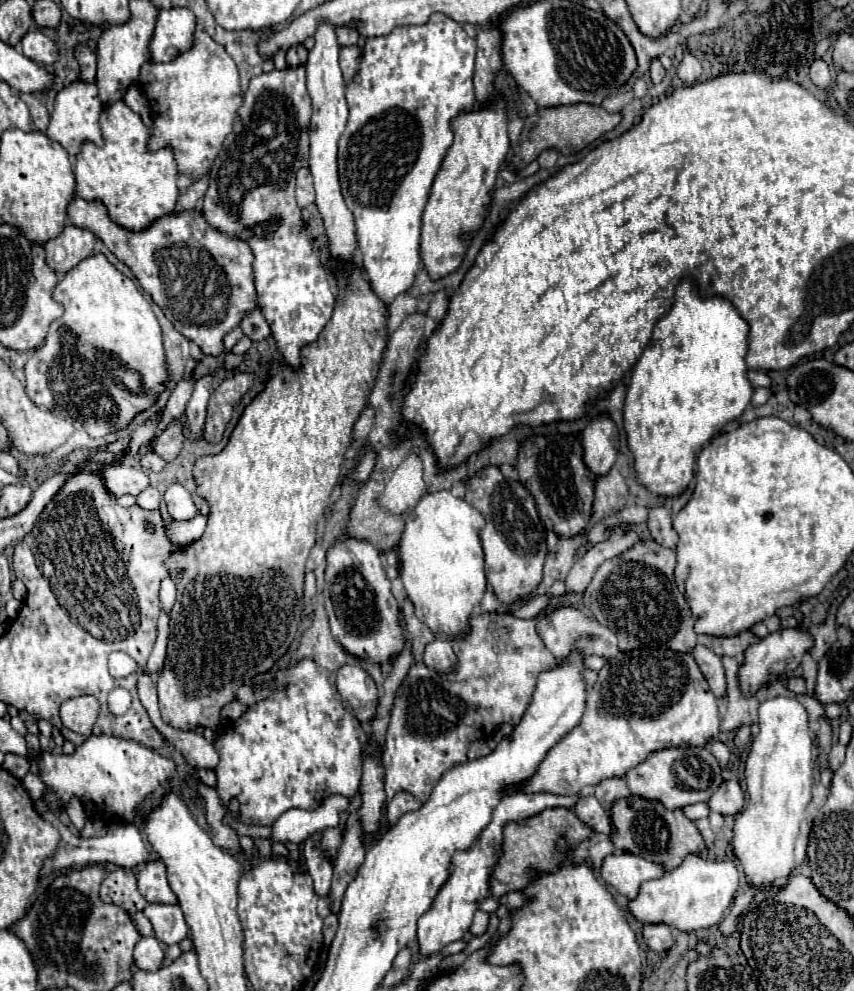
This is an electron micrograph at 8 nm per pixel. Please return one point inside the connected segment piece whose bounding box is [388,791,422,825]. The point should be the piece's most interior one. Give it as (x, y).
(403, 802)

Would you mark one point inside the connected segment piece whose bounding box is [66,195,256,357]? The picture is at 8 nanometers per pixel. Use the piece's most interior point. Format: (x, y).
(202, 280)

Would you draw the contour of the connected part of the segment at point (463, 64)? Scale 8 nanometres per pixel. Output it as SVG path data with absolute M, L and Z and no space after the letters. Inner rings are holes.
M432 13L430 21L424 25L402 25L396 27L392 33L388 35L380 35L380 37L368 37L366 45L362 49L362 59L360 59L360 69L354 75L354 79L346 85L346 101L350 107L350 117L348 117L348 125L338 141L338 171L340 171L340 185L342 185L342 197L348 205L348 209L354 215L354 225L356 225L356 237L358 237L358 251L362 255L362 267L368 275L368 281L372 283L374 293L388 305L392 303L392 299L400 293L406 293L410 289L410 285L416 279L416 273L420 269L420 217L424 211L424 205L428 201L428 193L432 187L432 181L442 165L442 159L448 151L448 147L452 145L452 129L450 129L450 121L452 117L456 117L462 111L470 111L476 105L476 97L474 97L474 85L472 85L472 77L474 77L474 59L476 59L476 39L468 37L466 31L462 29L460 23L456 23L454 19L450 19L444 13Z

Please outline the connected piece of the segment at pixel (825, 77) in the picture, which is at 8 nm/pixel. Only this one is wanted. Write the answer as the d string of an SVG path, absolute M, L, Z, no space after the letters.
M816 59L812 65L810 65L810 81L818 87L818 89L826 89L832 81L832 73L830 73L830 67L828 63L824 63L822 59Z

